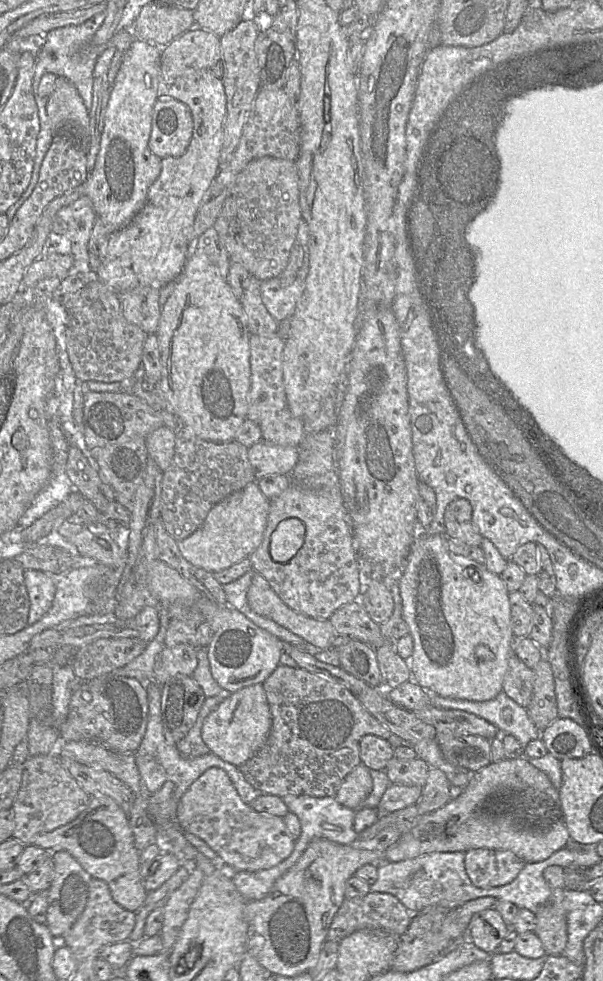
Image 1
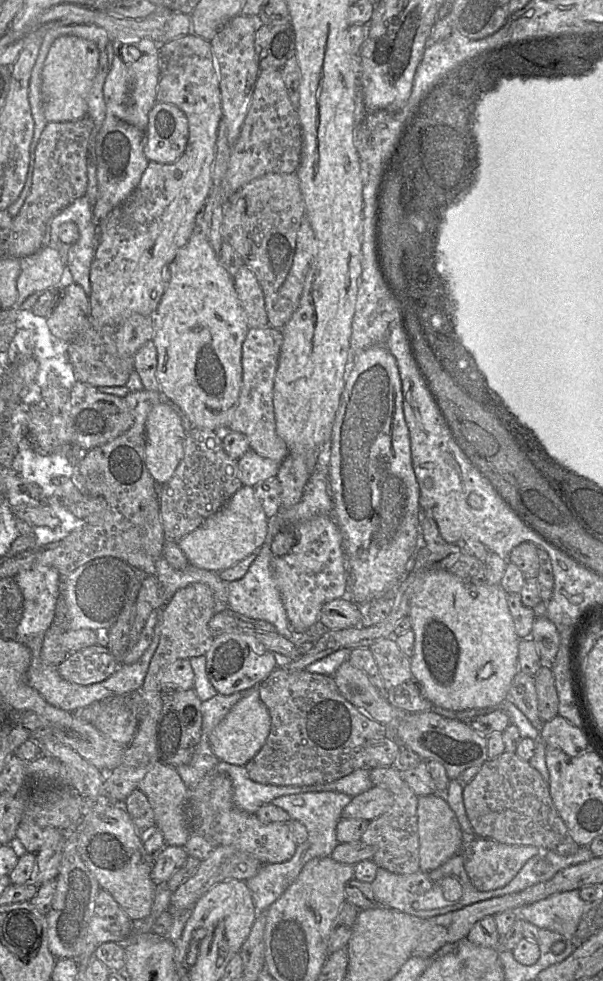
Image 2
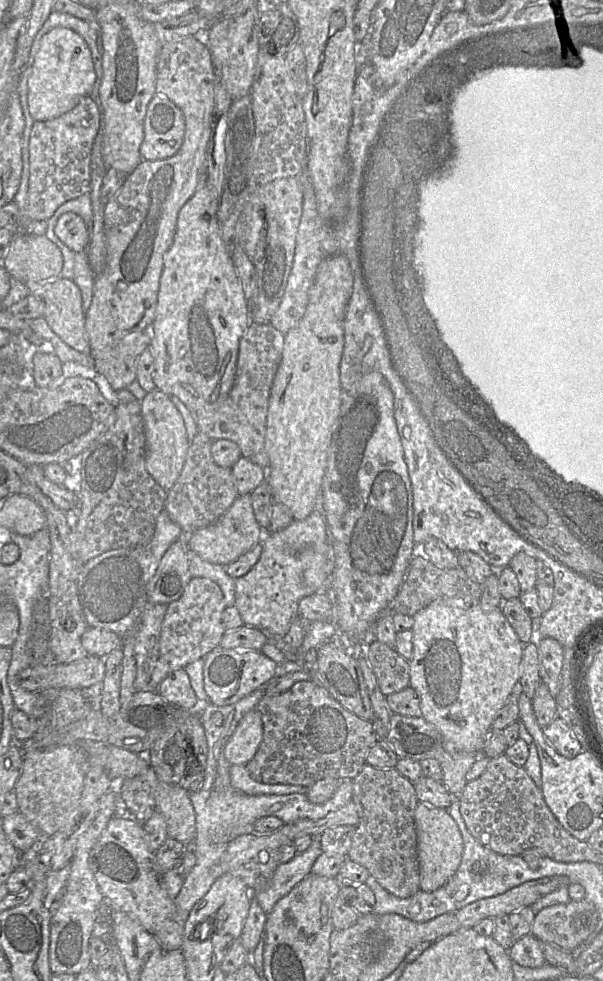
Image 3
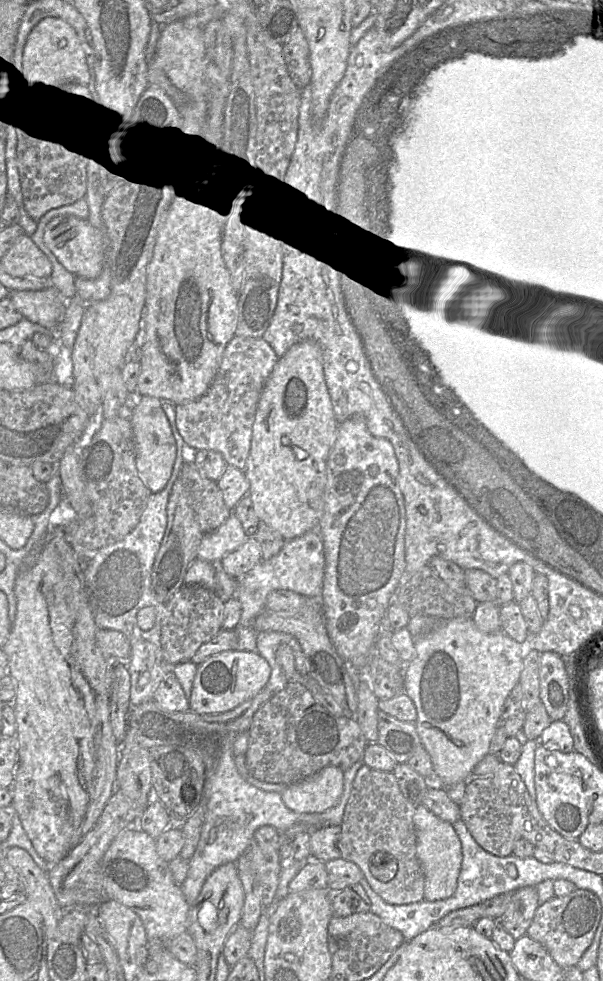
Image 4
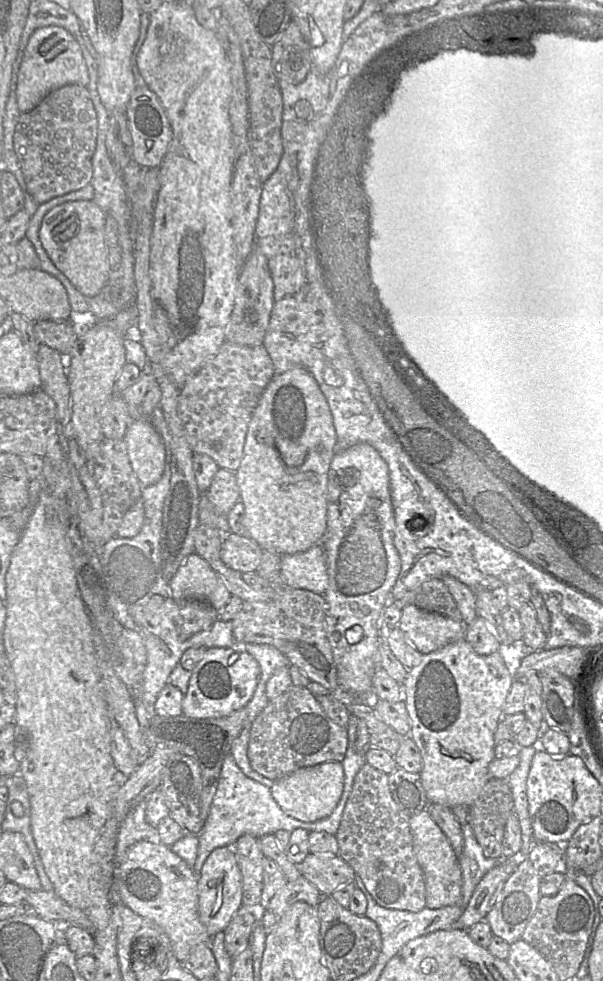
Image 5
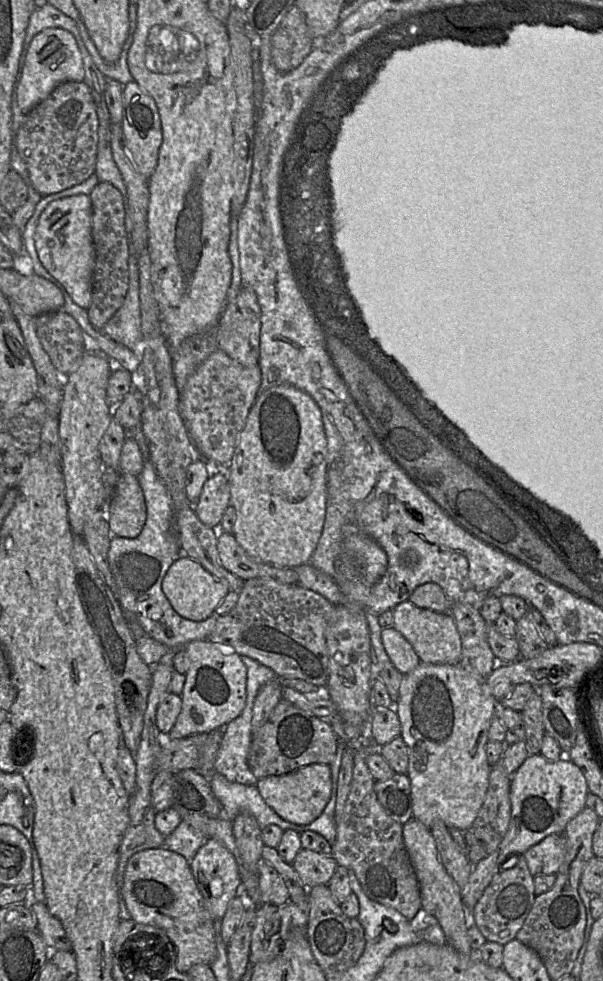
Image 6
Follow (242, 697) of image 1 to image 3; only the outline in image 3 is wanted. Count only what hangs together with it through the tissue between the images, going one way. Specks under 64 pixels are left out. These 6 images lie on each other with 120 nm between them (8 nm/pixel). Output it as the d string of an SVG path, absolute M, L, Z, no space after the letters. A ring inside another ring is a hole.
M255 708L238 723L224 748L230 764L246 765L256 754L263 738L261 714Z

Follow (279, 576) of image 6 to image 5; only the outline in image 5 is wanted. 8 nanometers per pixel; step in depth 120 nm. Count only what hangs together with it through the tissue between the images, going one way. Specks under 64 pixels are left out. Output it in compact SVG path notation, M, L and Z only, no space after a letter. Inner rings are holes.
M228 533L224 535L220 557L231 569L242 573L252 573L260 566L262 549L257 542L247 536Z

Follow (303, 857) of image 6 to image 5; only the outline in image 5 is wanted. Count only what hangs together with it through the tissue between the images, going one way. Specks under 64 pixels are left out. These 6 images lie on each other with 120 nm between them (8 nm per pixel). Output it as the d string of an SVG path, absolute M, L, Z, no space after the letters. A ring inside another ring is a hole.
M309 853L297 865L300 875L313 884L323 896L353 883L356 873L339 855Z

